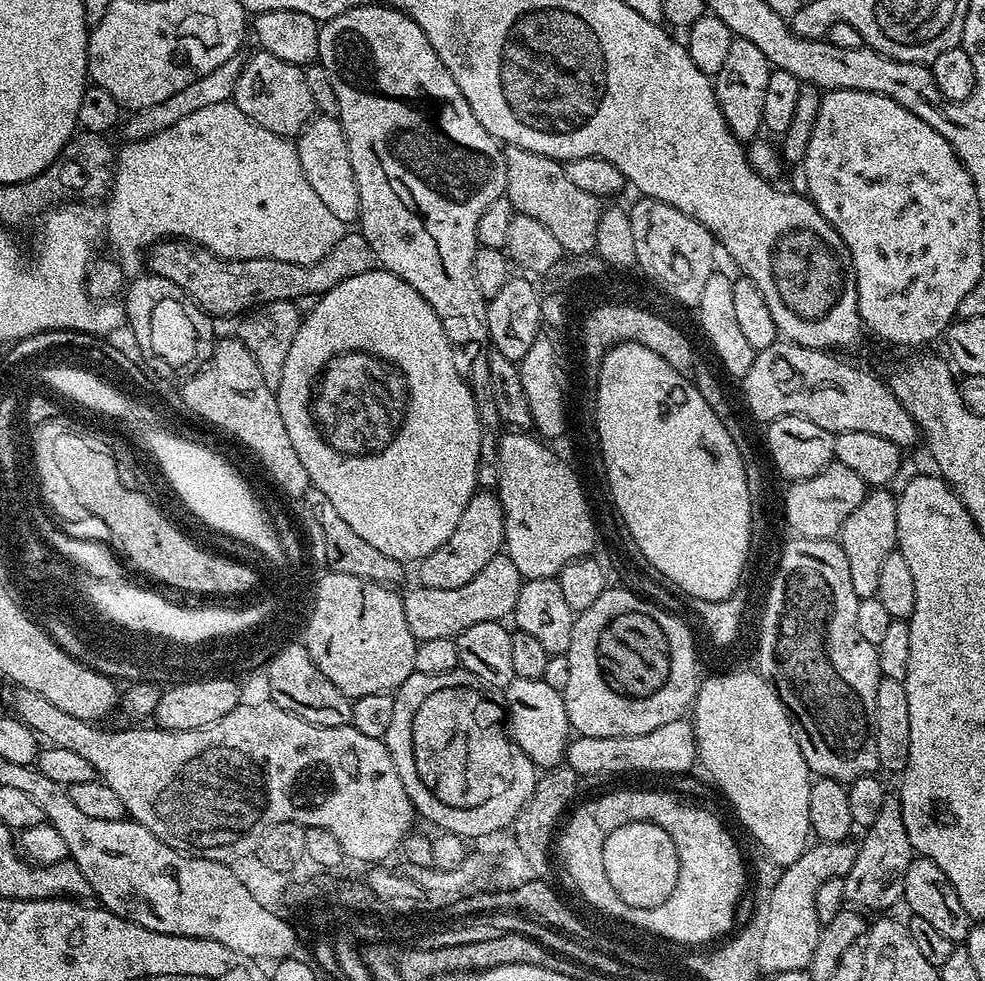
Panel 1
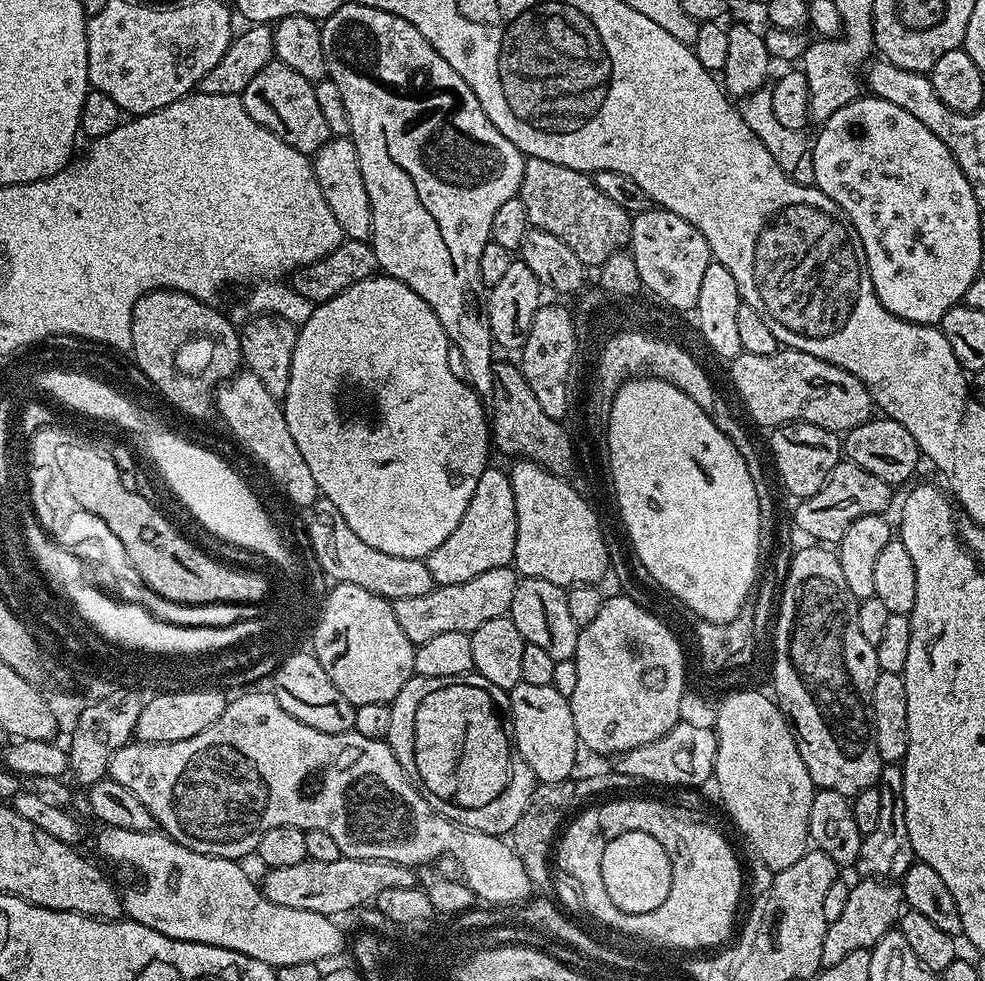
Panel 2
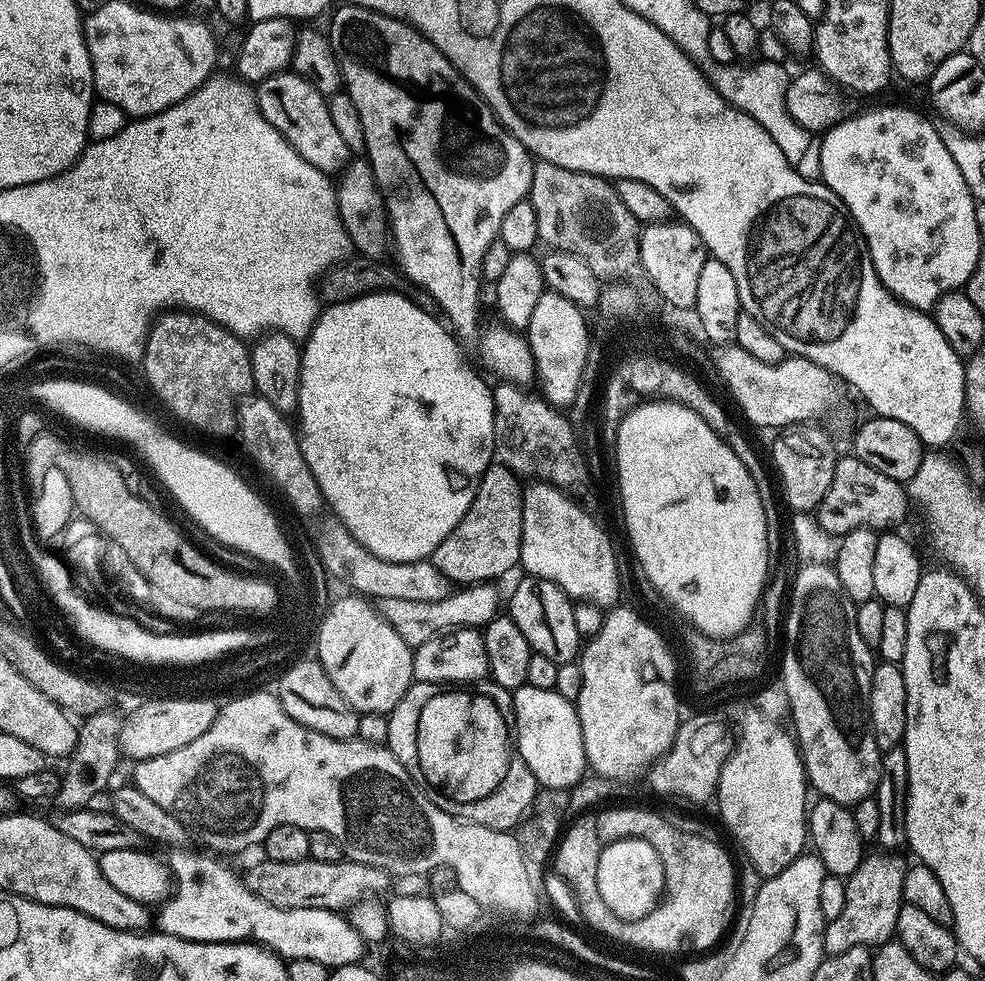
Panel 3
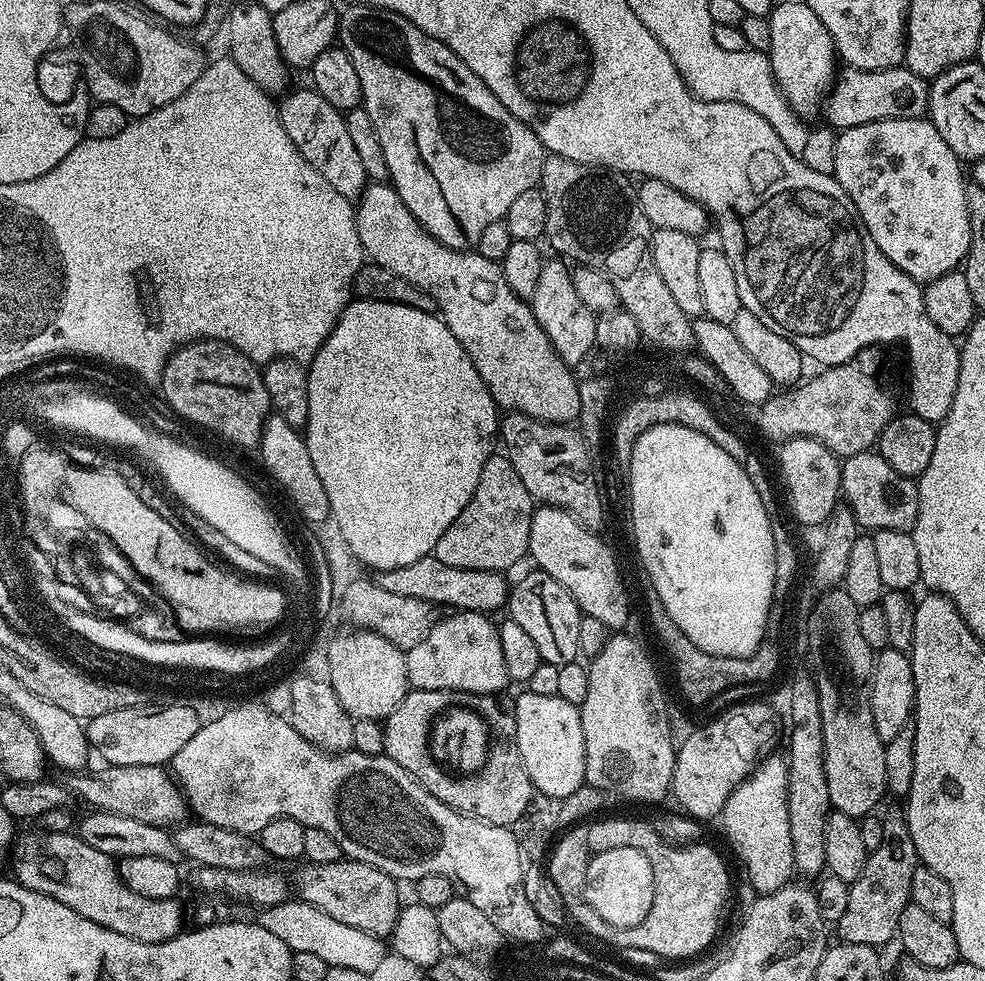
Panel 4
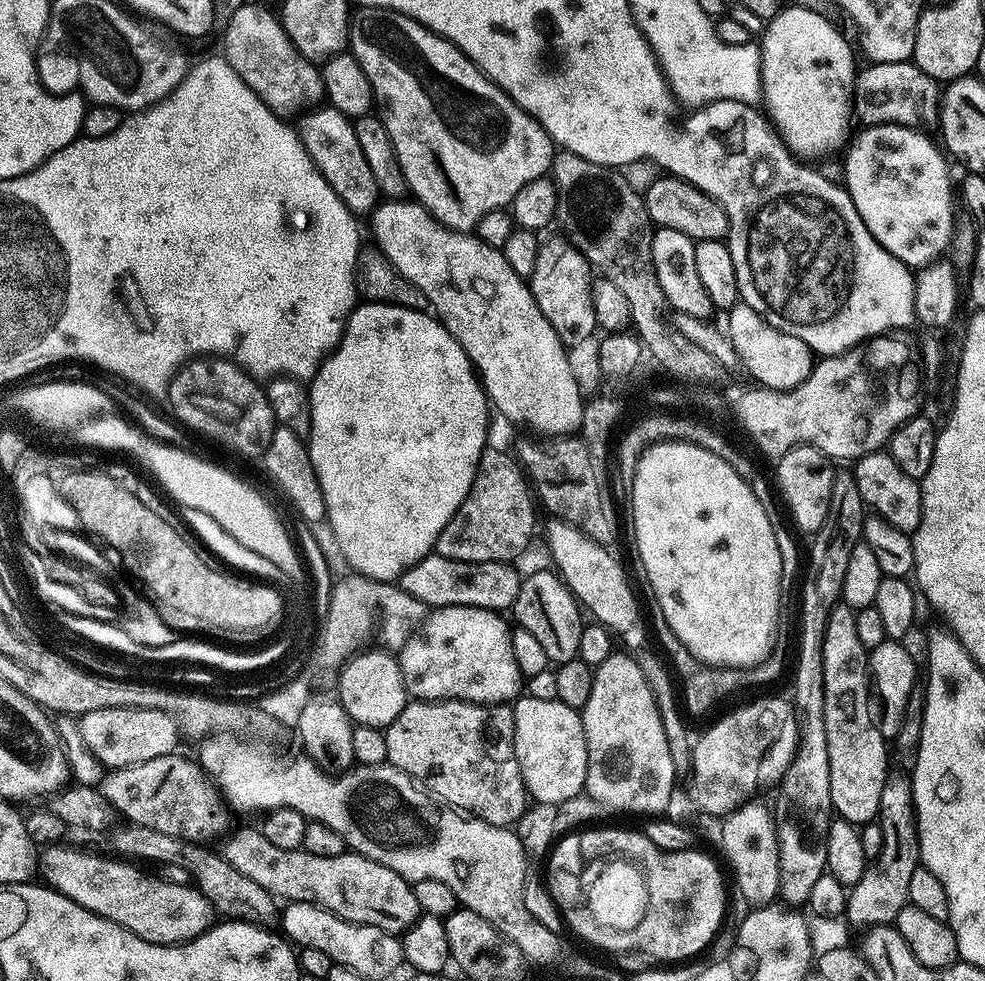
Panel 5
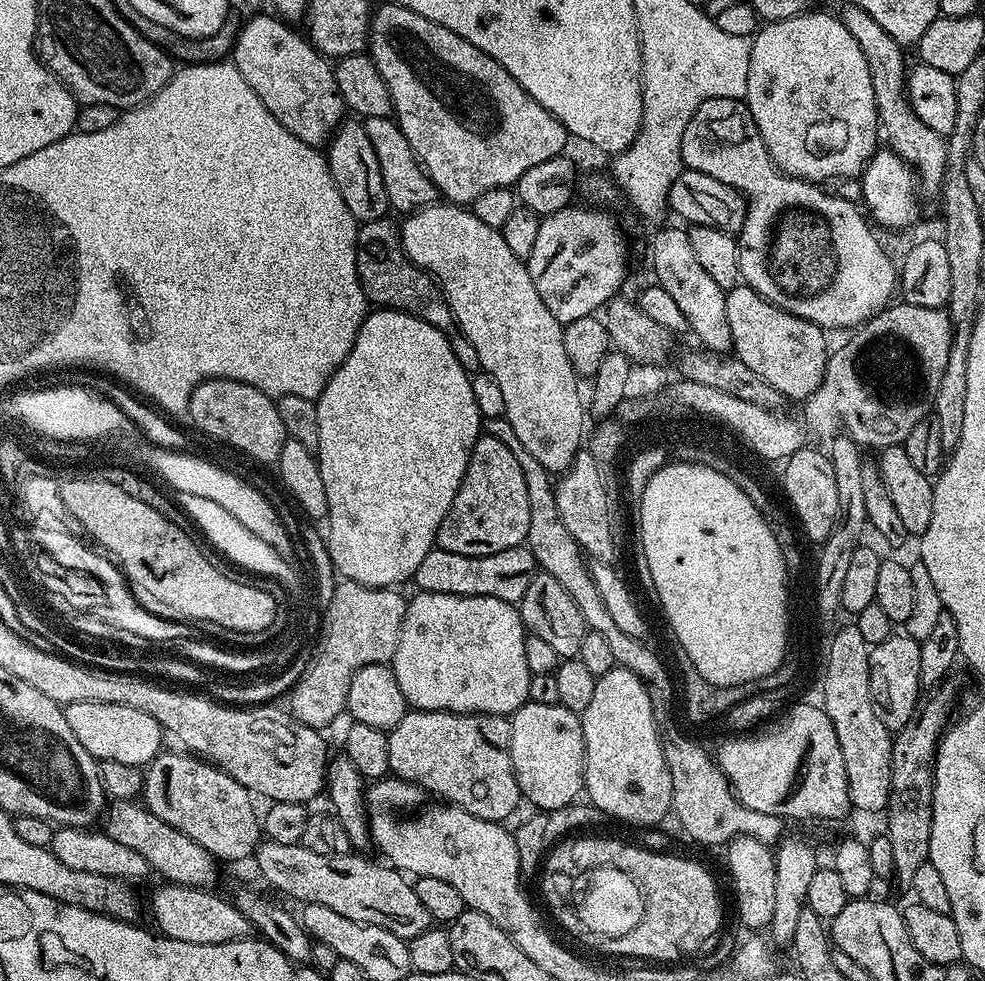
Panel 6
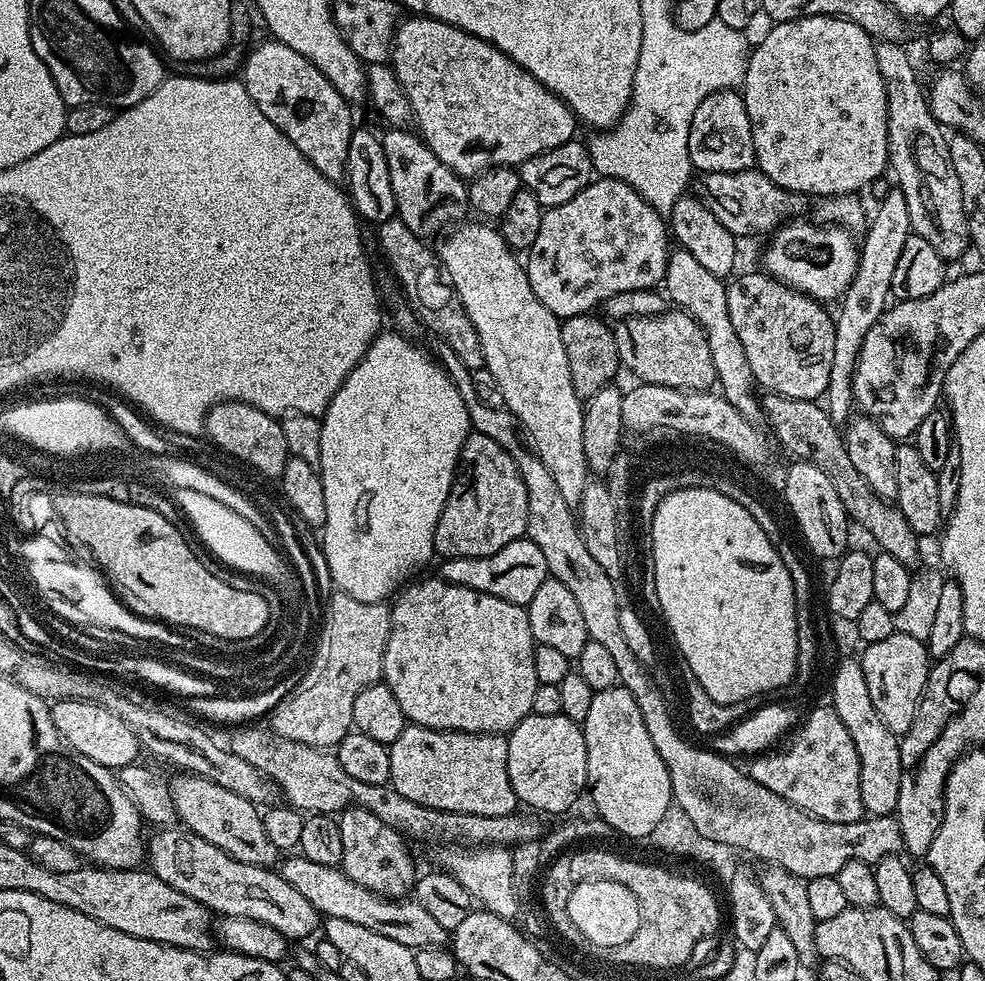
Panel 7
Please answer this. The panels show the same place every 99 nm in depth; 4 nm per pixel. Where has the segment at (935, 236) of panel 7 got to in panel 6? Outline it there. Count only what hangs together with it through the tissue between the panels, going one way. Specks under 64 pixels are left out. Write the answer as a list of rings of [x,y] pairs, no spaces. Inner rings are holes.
[[[855,2],[842,5],[840,12],[838,11],[838,18],[850,30],[850,34],[853,34],[858,46],[861,46],[862,54],[865,55],[870,69],[876,98],[877,141],[886,145],[911,165],[913,172],[917,175],[919,187],[923,191],[925,189],[934,194],[939,193],[946,166],[947,141],[945,137],[931,130],[930,126],[926,126],[909,106],[907,98],[908,64],[904,62],[903,45],[891,38],[890,34]]]

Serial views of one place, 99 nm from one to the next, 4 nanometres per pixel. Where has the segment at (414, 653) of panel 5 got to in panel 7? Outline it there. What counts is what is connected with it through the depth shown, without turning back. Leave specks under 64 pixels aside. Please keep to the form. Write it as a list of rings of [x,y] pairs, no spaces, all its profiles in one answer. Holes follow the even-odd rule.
[[[439,578],[418,580],[409,583],[403,589],[404,597],[396,605],[394,603],[391,605],[392,629],[390,638],[386,642],[386,654],[384,655],[382,680],[388,685],[390,694],[398,698],[398,706],[402,706],[405,721],[443,732],[498,732],[501,734],[511,732],[518,726],[518,722],[532,715],[534,690],[540,684],[538,674],[534,674],[534,650],[537,643],[532,639],[527,607],[523,604],[506,602],[502,598],[494,598],[490,594],[482,594],[478,590],[470,590],[461,584],[451,584]]]

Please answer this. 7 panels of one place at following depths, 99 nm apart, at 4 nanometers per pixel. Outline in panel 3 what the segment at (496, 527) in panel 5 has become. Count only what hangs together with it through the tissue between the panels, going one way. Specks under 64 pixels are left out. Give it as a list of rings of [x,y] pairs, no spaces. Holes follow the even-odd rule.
[[[493,462],[482,474],[474,502],[462,514],[458,526],[450,530],[445,540],[435,548],[430,557],[432,564],[459,585],[492,582],[495,576],[504,576],[520,562],[522,542],[522,510],[524,488],[521,477],[504,464]]]

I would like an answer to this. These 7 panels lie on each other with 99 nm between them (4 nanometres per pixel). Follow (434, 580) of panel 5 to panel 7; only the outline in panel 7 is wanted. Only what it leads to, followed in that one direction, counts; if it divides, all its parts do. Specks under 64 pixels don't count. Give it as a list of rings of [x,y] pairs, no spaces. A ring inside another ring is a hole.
[[[527,538],[510,542],[502,546],[502,550],[494,550],[494,554],[478,558],[445,559],[441,564],[444,565],[438,572],[439,579],[525,606],[530,602],[530,598],[534,598],[538,586],[542,586],[542,582],[549,579],[546,557],[542,555],[542,550],[538,550],[538,546],[534,546],[534,542]]]

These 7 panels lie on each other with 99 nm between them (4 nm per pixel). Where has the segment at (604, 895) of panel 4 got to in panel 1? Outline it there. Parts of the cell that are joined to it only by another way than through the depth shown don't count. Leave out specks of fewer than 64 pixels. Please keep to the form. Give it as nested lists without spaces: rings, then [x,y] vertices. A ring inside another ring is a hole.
[[[630,822],[607,833],[602,846],[602,862],[606,866],[606,878],[610,886],[626,902],[635,908],[657,908],[674,890],[678,882],[678,854],[674,842],[662,826],[650,822]]]

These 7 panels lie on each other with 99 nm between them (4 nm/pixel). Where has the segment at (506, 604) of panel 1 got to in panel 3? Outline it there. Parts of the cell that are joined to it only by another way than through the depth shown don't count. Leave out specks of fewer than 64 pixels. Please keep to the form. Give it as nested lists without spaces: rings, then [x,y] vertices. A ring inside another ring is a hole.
[[[477,582],[453,591],[451,596],[438,602],[414,602],[407,598],[382,598],[375,601],[374,607],[387,624],[398,633],[408,647],[416,649],[430,638],[447,634],[454,628],[483,629],[496,615],[500,596],[496,593],[497,585],[492,582]]]

